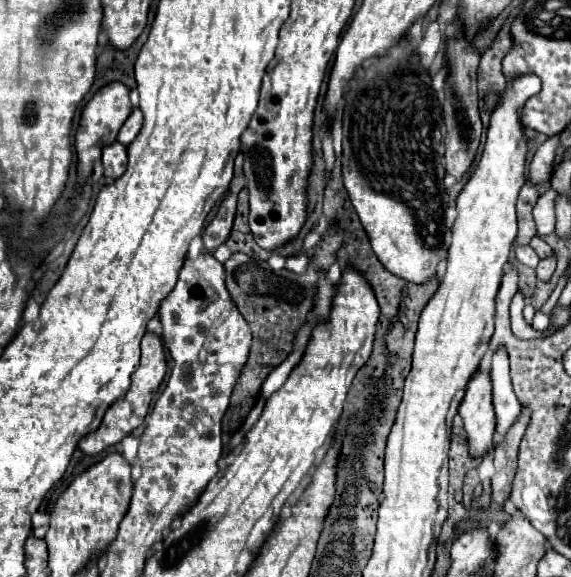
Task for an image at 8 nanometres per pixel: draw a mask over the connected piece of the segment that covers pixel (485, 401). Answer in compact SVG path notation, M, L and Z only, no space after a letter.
M477 370L467 382L465 396L459 404L459 414L465 424L471 456L483 456L493 448L495 412L491 404L491 378L489 372Z

